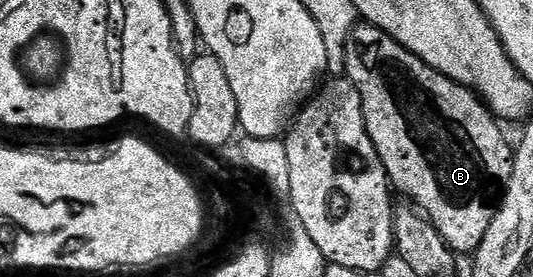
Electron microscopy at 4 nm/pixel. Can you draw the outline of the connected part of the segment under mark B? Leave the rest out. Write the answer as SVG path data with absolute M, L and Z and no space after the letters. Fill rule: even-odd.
M360 21L354 28L347 41L347 65L345 67L346 81L351 82L357 88L361 96L361 104L365 112L365 128L377 148L377 156L381 156L383 167L387 177L394 189L403 194L408 194L410 201L432 222L437 228L439 235L447 241L447 245L455 251L456 255L474 255L476 248L485 240L485 231L495 215L495 208L499 205L501 191L505 185L505 179L511 174L513 168L513 146L507 143L507 138L503 135L504 127L500 119L496 118L487 108L487 103L475 93L474 90L467 89L454 82L451 78L446 78L441 72L437 72L429 64L425 64L413 52L409 52L395 38L390 38L381 28L377 28L372 22Z

